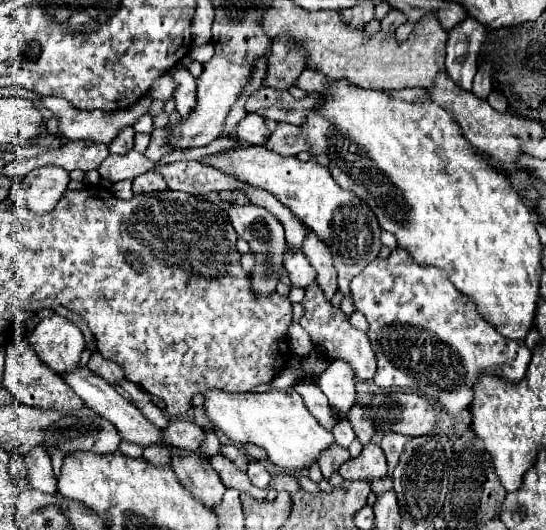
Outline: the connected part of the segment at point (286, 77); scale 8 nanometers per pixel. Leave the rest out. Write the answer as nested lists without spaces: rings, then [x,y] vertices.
[[[273,42],[265,86],[275,90],[289,90],[303,70],[305,54],[301,54],[301,50],[289,50],[285,42]]]

